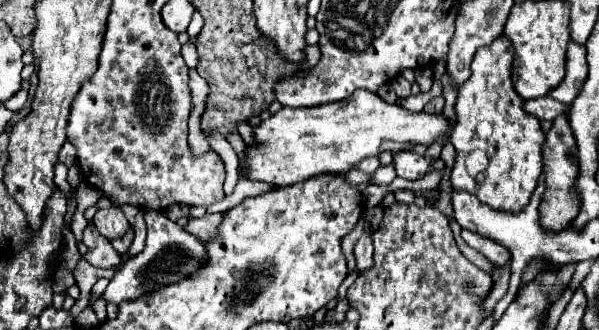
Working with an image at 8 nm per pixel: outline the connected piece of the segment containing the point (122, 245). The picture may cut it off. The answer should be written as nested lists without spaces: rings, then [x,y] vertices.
[[[130,228],[130,230],[128,230],[124,236],[122,236],[122,238],[112,240],[111,243],[112,246],[116,248],[116,252],[122,255],[124,252],[126,252],[126,250],[128,250],[128,248],[130,248],[130,244],[132,244],[132,238],[134,238],[134,230]]]

